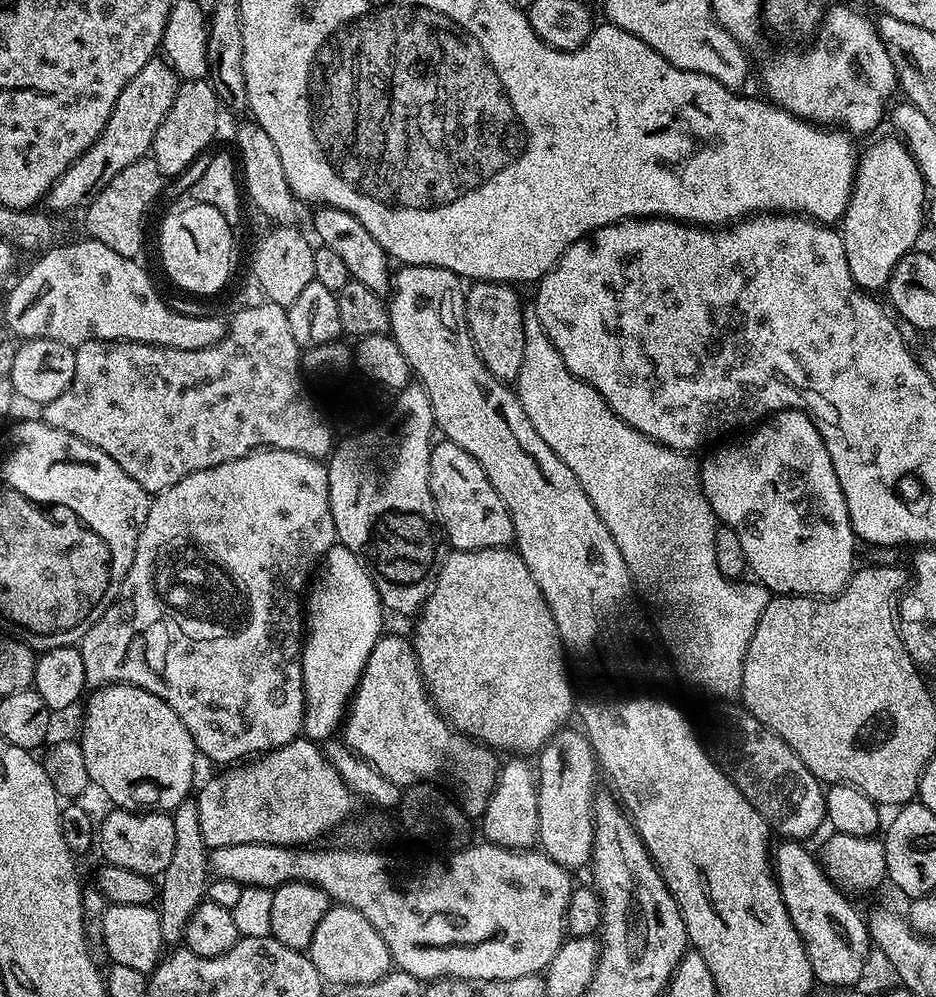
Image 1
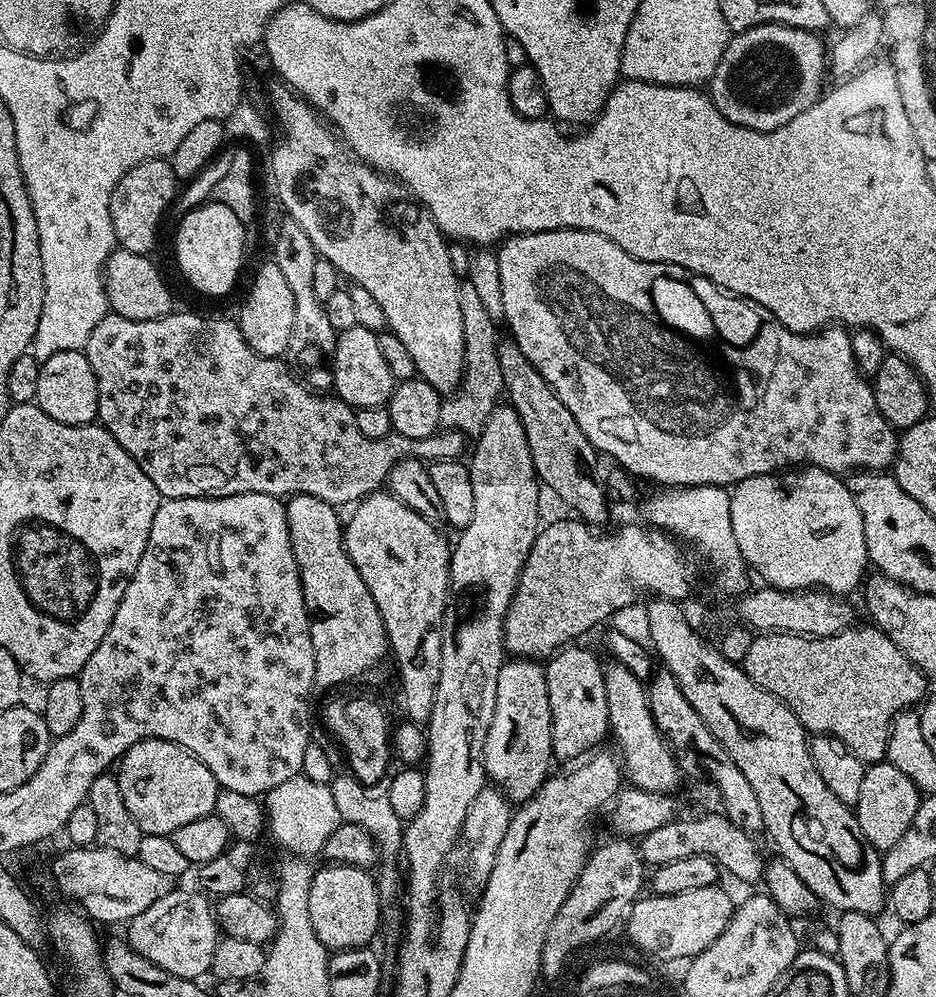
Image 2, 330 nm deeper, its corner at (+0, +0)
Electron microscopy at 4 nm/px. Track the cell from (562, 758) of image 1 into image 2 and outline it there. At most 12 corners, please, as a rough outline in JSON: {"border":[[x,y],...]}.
{"border":[[565,646],[543,665],[552,755],[576,762],[610,732],[604,668]]}

